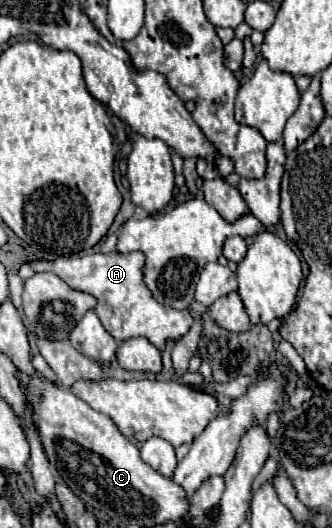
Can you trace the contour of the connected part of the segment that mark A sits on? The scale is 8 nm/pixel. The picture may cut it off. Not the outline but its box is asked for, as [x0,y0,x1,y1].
[30,252,192,350]

